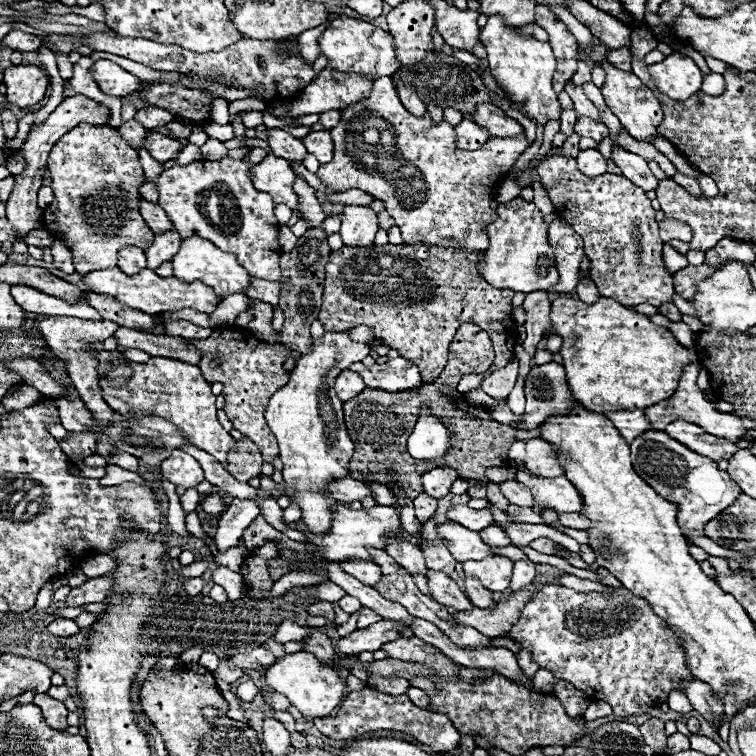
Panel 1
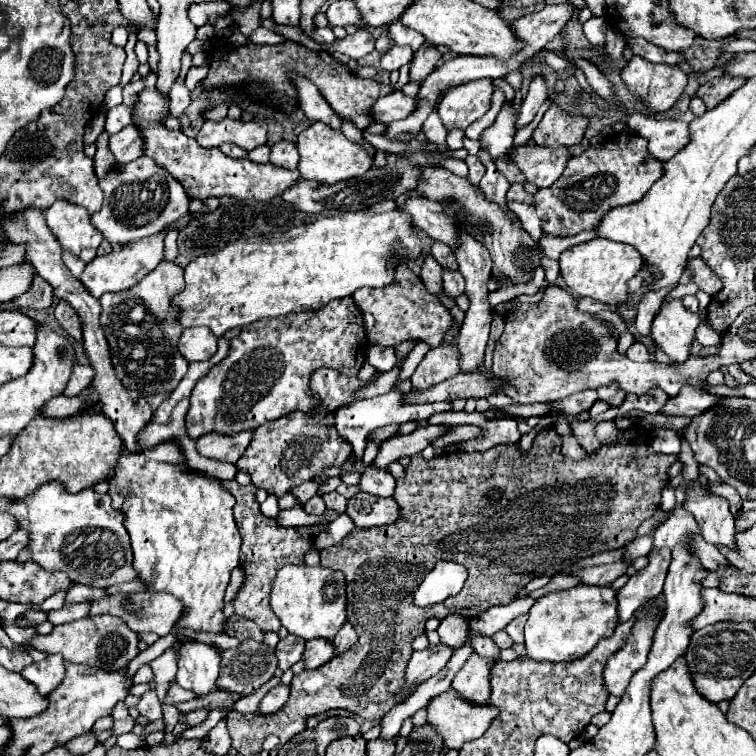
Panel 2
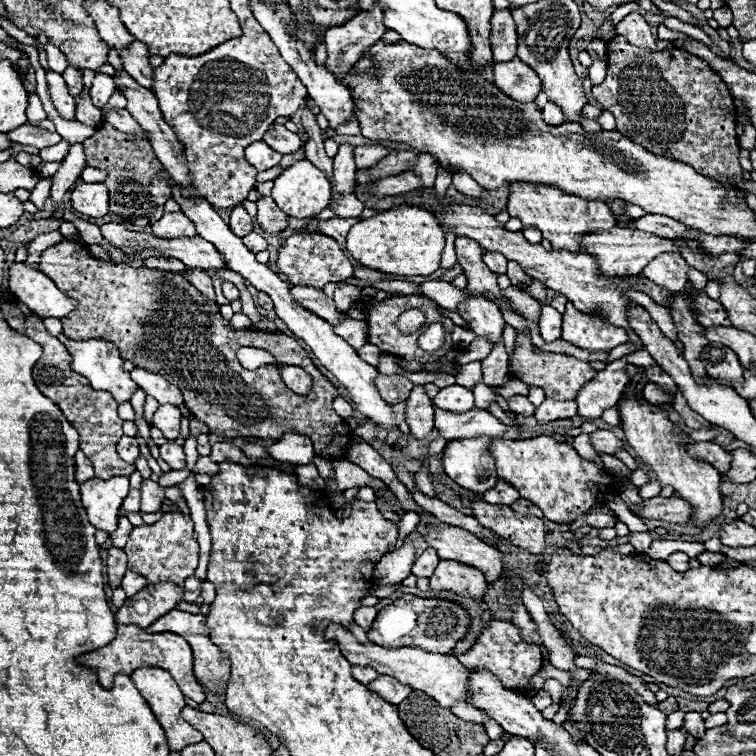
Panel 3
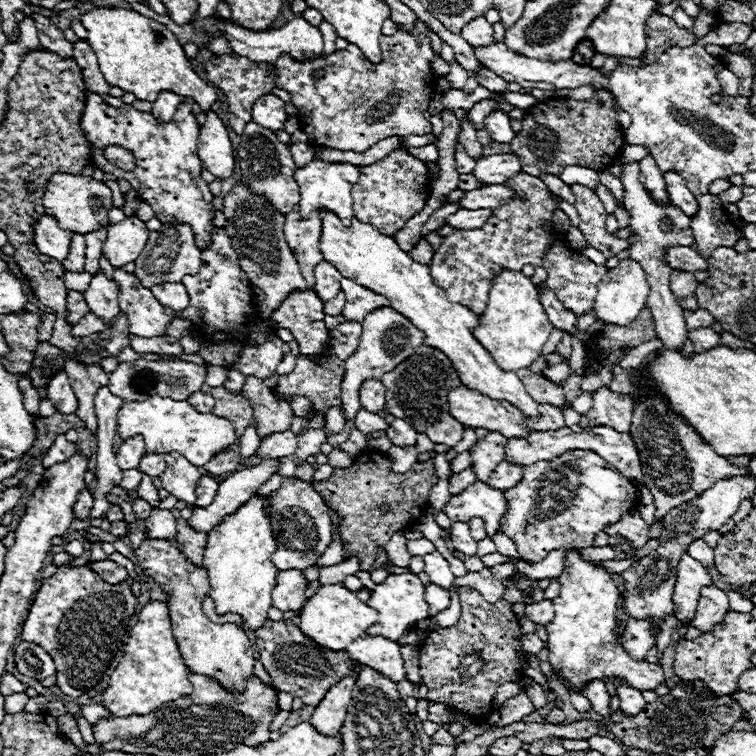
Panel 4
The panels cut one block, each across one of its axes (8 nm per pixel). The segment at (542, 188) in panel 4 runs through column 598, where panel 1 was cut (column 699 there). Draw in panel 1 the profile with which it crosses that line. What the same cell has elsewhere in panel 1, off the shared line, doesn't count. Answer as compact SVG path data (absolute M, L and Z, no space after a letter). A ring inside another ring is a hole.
M706 264L702 266L686 266L684 270L678 270L676 274L672 274L672 280L674 280L674 290L684 296L686 300L690 300L694 294L696 294L696 288L698 284L710 276L714 270L718 268L708 268Z

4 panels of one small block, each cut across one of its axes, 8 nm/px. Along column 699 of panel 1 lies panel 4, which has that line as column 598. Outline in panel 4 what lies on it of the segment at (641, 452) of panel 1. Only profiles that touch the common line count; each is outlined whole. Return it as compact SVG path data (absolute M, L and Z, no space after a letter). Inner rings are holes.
M568 450L568 454L562 454L552 462L536 462L532 466L526 466L522 482L506 490L504 496L510 508L500 520L500 530L516 544L518 556L528 562L540 562L552 550L592 546L594 534L598 530L616 524L616 514L620 514L622 518L624 512L634 510L638 504L638 488L632 484L632 480L624 478L612 464L590 450Z

